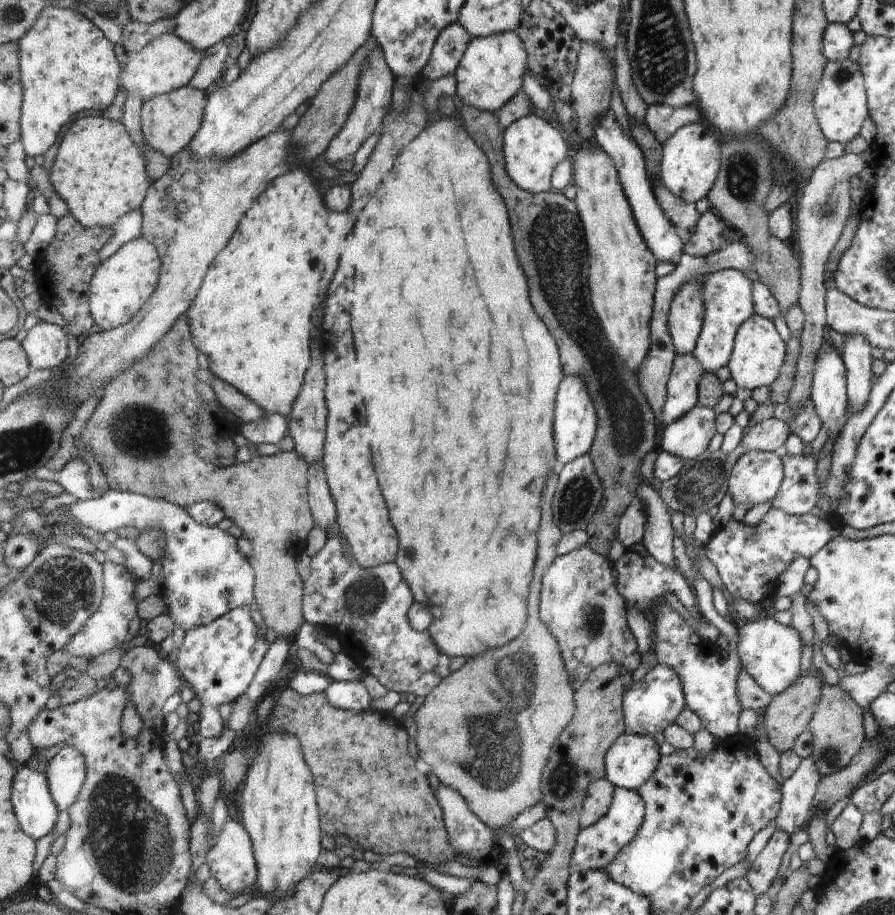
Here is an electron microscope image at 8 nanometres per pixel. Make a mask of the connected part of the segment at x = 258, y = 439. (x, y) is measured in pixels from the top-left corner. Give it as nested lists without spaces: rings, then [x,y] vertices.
[[[268,413],[264,418],[246,422],[242,426],[241,434],[254,447],[259,444],[279,445],[280,440],[288,435],[289,419],[278,413]]]

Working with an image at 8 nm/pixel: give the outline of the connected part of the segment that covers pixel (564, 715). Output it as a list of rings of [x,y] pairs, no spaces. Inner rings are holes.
[[[550,474],[548,480],[546,480],[546,486],[542,490],[542,522],[540,522],[540,530],[538,530],[538,558],[536,558],[536,566],[534,566],[534,580],[530,584],[530,590],[528,594],[528,622],[523,633],[516,637],[514,641],[510,641],[507,645],[500,646],[499,648],[486,650],[483,654],[470,657],[466,664],[462,668],[455,670],[447,678],[444,678],[440,682],[439,686],[432,690],[429,696],[426,696],[423,704],[415,712],[414,720],[417,724],[417,749],[418,757],[421,757],[424,762],[430,764],[432,772],[438,776],[438,780],[450,788],[454,788],[456,792],[460,792],[462,798],[468,802],[470,810],[484,823],[488,828],[491,828],[494,832],[507,829],[512,821],[515,820],[519,814],[524,813],[524,810],[532,809],[532,806],[536,806],[538,802],[541,802],[542,788],[541,788],[541,776],[546,766],[547,760],[550,756],[552,744],[554,740],[560,736],[560,732],[570,724],[572,716],[574,716],[574,692],[572,692],[572,686],[570,686],[570,680],[568,680],[568,672],[566,672],[566,663],[563,661],[562,651],[559,648],[558,640],[555,635],[548,630],[547,625],[543,622],[543,619],[539,617],[539,605],[541,583],[543,582],[543,576],[546,568],[556,560],[558,554],[556,554],[556,546],[558,546],[558,540],[562,538],[563,532],[554,524],[552,516],[552,496],[554,496],[554,490],[557,489],[556,482],[558,482],[558,474]]]

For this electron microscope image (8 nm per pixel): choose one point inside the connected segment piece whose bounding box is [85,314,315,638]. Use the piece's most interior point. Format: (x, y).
(152, 409)

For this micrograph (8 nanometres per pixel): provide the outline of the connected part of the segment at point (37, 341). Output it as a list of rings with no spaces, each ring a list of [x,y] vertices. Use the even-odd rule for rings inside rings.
[[[40,322],[23,343],[34,370],[57,368],[70,356],[68,329],[56,324]]]

